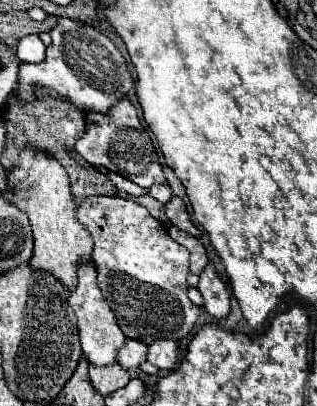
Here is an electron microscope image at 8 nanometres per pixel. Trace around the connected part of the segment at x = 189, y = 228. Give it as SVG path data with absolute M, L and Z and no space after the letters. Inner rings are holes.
M171 197L171 201L165 205L165 213L167 213L167 219L175 227L179 227L181 231L185 231L185 233L189 233L189 235L193 235L197 239L201 237L201 231L191 223L187 207L185 207L185 203L179 197Z

